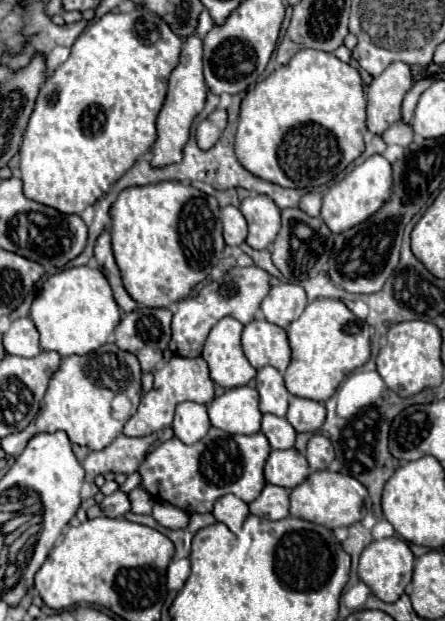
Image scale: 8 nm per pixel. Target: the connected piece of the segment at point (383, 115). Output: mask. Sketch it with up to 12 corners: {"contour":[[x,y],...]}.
{"contour":[[405,62],[389,64],[369,84],[367,130],[385,132],[401,120],[413,86]]}

